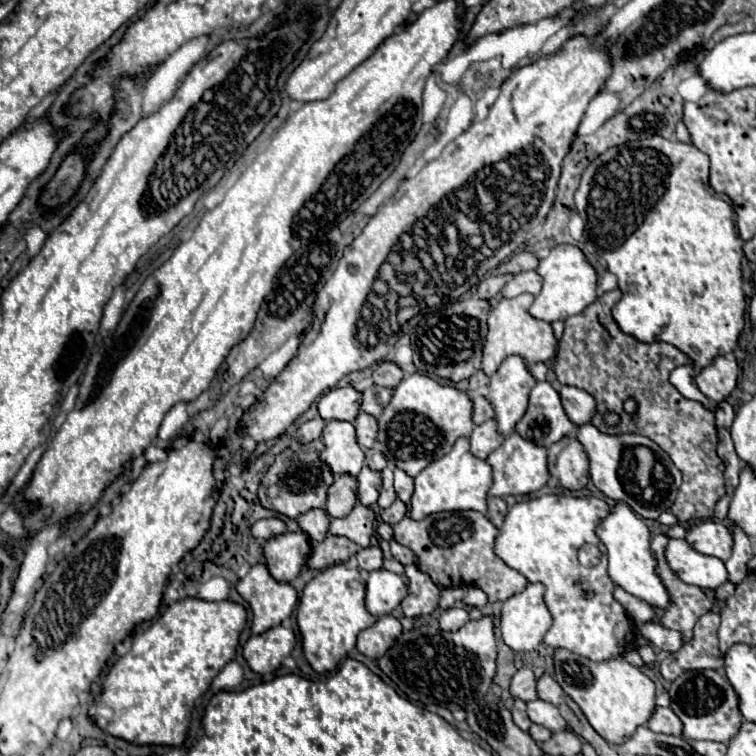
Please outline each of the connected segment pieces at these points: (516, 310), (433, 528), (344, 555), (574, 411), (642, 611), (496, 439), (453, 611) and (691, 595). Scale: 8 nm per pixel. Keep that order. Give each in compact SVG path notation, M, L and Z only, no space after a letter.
M518 295L512 299L500 299L496 307L492 309L488 317L488 337L484 345L484 359L482 359L482 371L486 375L496 373L500 363L510 355L520 355L526 359L528 365L534 365L538 361L548 361L556 355L558 341L554 337L552 325L546 321L540 321L528 313L528 307L534 303L534 295Z
M444 511L444 513L434 513L420 521L416 521L412 517L404 517L400 523L394 525L394 541L398 541L400 545L404 545L416 553L416 557L420 559L418 567L424 573L428 573L434 583L438 583L442 587L452 587L452 585L460 585L460 583L476 585L488 593L488 601L506 601L508 597L520 593L528 585L528 579L524 579L524 575L520 575L518 571L512 571L512 567L508 567L494 553L496 535L498 535L498 529L486 519L484 513L478 513L478 511L452 511L452 513Z
M328 535L322 543L316 543L312 547L308 567L326 569L330 565L348 561L358 551L360 551L360 547L356 543L352 543L350 539L344 539L344 537L338 537L338 535Z
M562 387L560 395L562 395L562 403L564 403L568 419L576 425L588 423L592 415L596 413L596 401L592 399L590 393L578 387Z
M616 587L614 589L614 597L626 607L628 615L634 619L634 621L640 621L640 623L648 623L656 617L656 611L654 607L650 607L648 603L644 603L642 599L636 599L634 595L626 593L622 587Z
M490 419L482 425L476 425L472 435L470 435L470 451L472 455L480 457L480 459L486 459L494 449L498 449L504 441L504 435L500 435L496 431L496 421Z
M450 607L440 613L440 629L444 631L458 631L468 621L468 611L462 607Z
M656 535L652 539L652 551L658 557L658 569L656 571L662 577L666 589L670 591L670 607L666 609L660 623L668 629L680 631L684 635L684 641L690 641L696 621L712 609L716 597L714 597L714 593L710 595L708 591L704 591L702 587L688 585L688 583L680 581L670 571L666 557L664 557L668 541L670 541L668 535Z

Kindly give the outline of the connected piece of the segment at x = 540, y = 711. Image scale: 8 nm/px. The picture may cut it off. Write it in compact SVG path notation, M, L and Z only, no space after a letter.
M536 699L532 703L526 703L526 711L528 711L528 717L532 719L532 723L538 723L538 725L544 725L548 727L550 731L562 731L566 727L566 721L564 717L556 711L556 707L548 701L542 701L542 699Z

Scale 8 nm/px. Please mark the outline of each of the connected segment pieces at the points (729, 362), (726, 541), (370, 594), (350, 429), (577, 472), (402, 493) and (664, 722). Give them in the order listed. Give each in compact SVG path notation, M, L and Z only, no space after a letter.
M716 357L696 377L698 389L714 403L724 401L734 391L736 381L738 381L738 363L736 359L726 357Z
M700 521L696 525L688 525L686 541L704 555L714 555L722 561L728 561L732 555L734 537L726 523L722 521Z
M386 569L372 571L366 581L366 609L374 615L390 615L404 599L408 577Z
M338 419L328 421L322 433L322 441L326 449L320 453L320 457L330 465L334 475L360 473L366 455L362 447L356 443L356 429L350 421L338 421Z
M566 435L548 449L550 473L566 489L584 489L588 481L588 455L574 435Z
M396 467L394 469L394 487L396 487L398 499L408 505L410 503L410 497L412 497L412 491L414 491L414 479L406 471L400 471Z
M656 707L654 715L650 717L646 727L656 733L668 733L668 735L682 735L682 729L684 729L684 725L676 717L676 713L672 709L664 709L664 707Z

